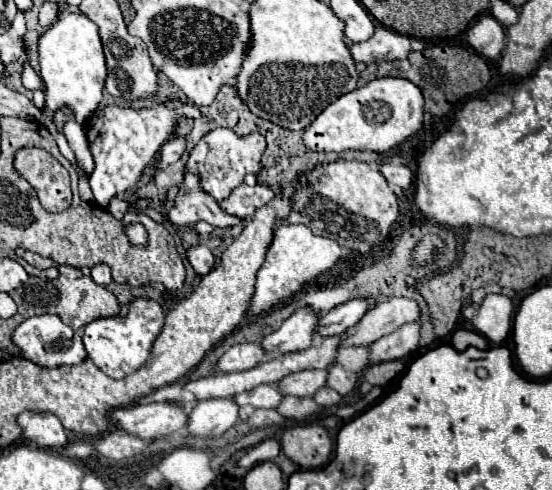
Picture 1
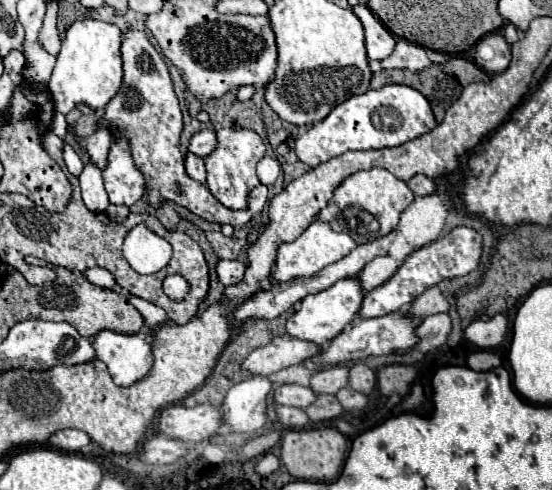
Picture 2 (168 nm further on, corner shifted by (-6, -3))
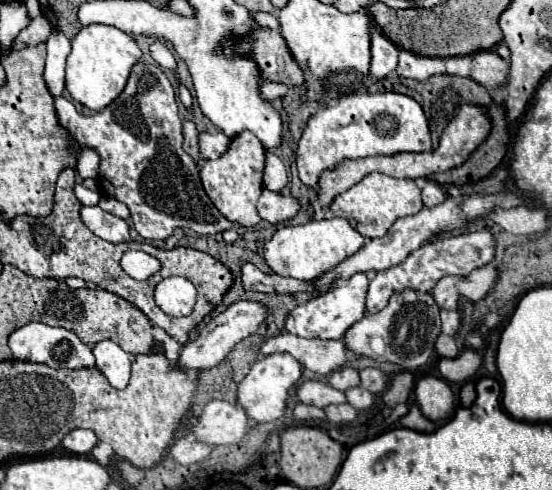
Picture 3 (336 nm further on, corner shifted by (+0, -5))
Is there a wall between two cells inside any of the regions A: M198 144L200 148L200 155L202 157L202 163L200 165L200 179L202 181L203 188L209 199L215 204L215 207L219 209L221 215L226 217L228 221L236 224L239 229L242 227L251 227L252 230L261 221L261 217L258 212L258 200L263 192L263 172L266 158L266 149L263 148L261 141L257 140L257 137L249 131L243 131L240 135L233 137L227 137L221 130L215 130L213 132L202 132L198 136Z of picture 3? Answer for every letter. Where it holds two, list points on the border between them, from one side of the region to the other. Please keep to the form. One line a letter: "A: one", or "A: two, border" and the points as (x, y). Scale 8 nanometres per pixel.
A: two, border (232, 140), (218, 157), (202, 161)

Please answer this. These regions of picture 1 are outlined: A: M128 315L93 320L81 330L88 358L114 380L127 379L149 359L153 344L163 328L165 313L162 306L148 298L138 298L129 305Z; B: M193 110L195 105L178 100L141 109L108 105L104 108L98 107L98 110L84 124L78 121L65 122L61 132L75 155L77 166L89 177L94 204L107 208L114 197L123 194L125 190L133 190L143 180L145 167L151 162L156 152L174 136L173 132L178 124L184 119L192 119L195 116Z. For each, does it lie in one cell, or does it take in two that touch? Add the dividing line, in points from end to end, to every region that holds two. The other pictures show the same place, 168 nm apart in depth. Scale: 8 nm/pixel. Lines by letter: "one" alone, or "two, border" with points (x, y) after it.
A: one
B: two, border (83, 124), (83, 130), (94, 166), (89, 177)

